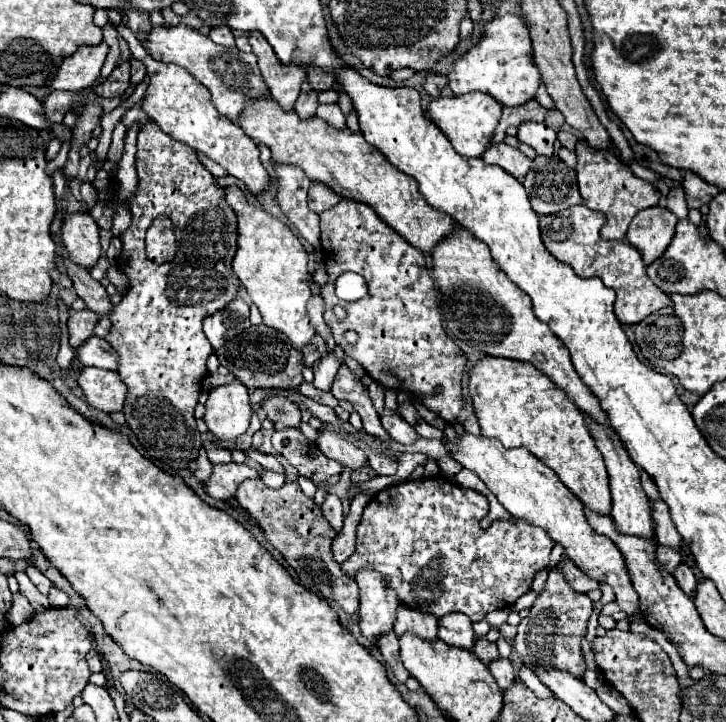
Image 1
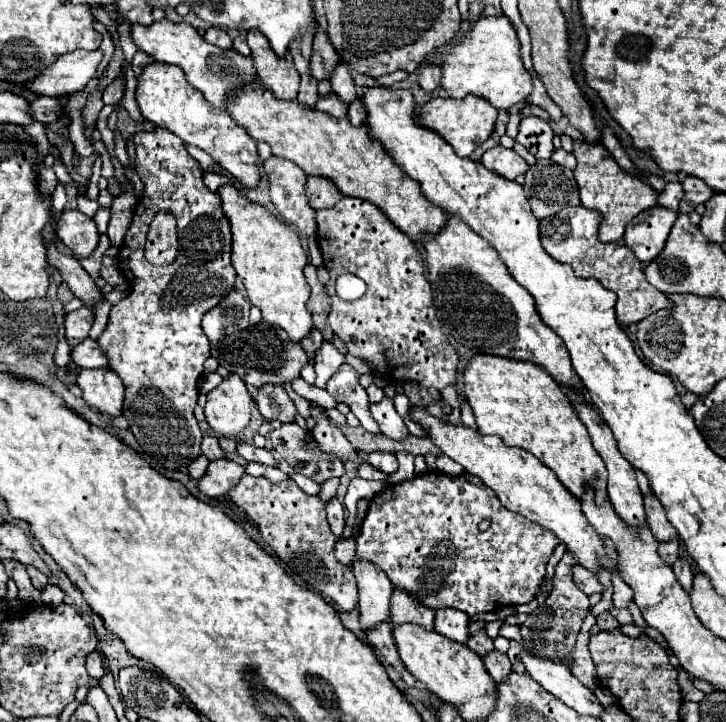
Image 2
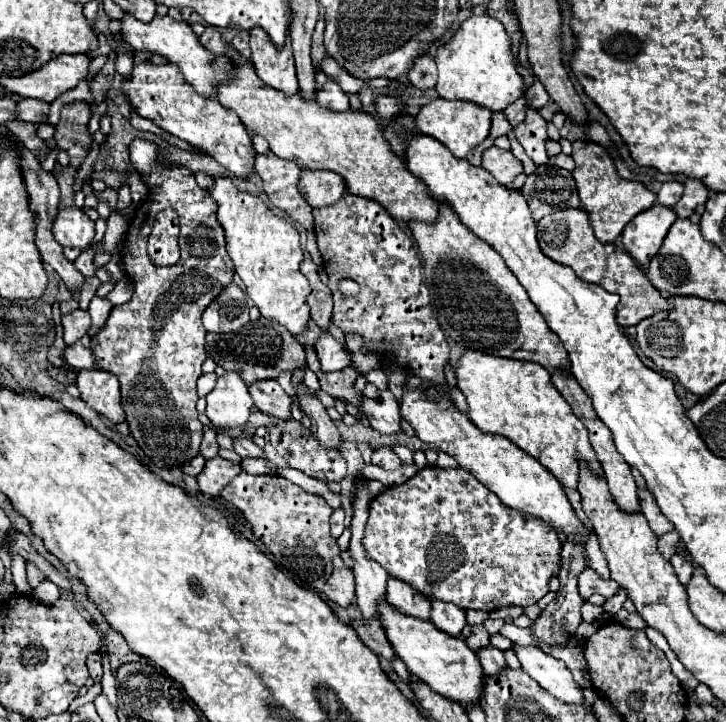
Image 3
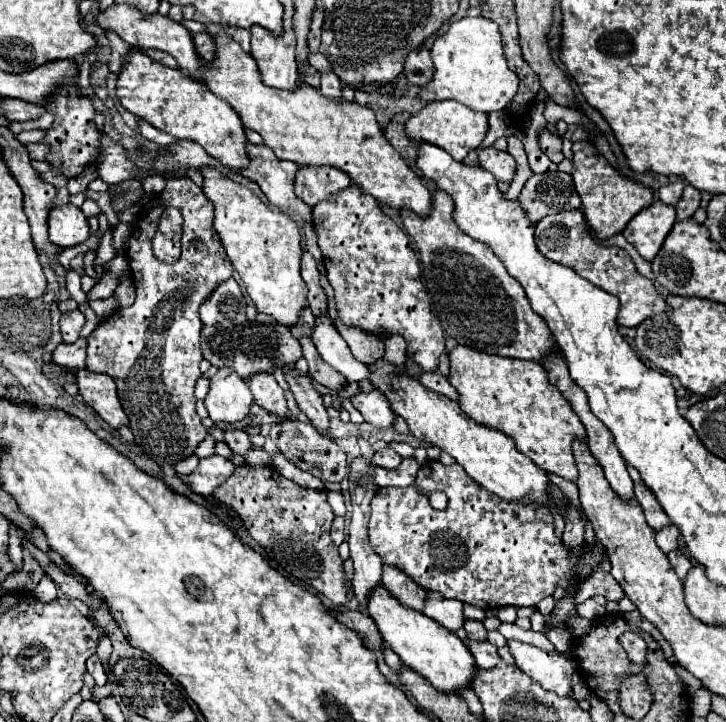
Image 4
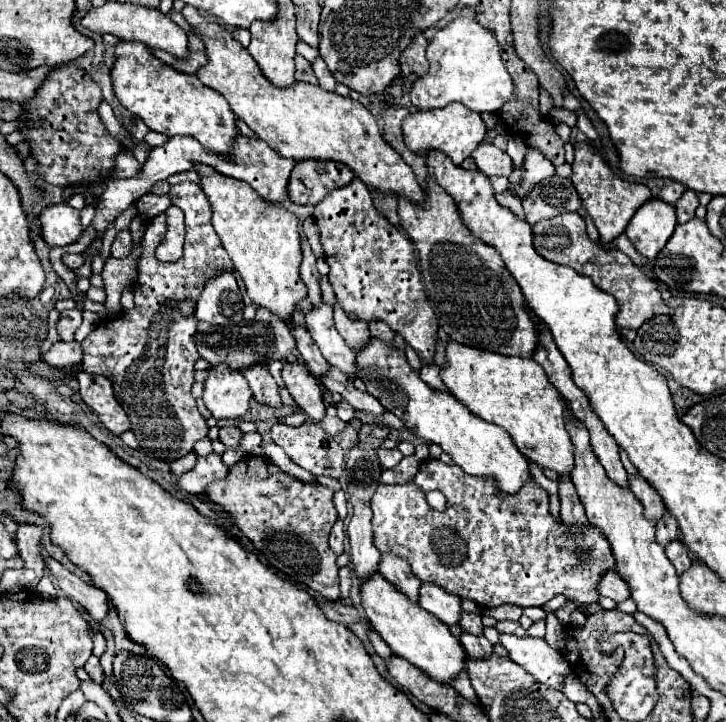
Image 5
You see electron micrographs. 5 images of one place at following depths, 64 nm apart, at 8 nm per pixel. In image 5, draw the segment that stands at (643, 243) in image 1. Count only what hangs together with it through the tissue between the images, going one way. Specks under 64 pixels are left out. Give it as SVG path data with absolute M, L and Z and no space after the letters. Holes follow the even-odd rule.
M652 198L632 216L626 236L634 248L648 260L654 260L676 228L676 210L658 198Z

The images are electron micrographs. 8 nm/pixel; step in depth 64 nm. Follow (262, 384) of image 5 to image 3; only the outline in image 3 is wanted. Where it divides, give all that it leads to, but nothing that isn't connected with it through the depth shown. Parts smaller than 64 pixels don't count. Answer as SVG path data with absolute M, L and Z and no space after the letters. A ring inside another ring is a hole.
M262 380L250 386L250 394L252 394L254 406L262 414L268 414L278 420L290 420L292 398L282 390L282 386L276 380Z

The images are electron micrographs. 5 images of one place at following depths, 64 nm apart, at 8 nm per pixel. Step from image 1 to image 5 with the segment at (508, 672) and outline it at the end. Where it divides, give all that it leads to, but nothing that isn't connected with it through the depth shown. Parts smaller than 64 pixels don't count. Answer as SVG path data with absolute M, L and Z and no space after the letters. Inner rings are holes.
M464 632L460 636L460 642L462 646L466 648L466 654L470 658L476 658L476 660L484 660L484 658L490 658L494 654L494 646L486 640L486 636L472 636L468 632Z

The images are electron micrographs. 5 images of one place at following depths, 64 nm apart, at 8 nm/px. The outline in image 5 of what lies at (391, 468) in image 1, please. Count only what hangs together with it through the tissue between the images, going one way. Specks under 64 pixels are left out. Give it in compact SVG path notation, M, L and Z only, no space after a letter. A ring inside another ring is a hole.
M378 448L378 450L376 450L376 454L378 454L378 460L380 460L382 468L394 468L394 466L402 460L402 454L400 454L400 450L398 450L398 448L394 448L394 450Z

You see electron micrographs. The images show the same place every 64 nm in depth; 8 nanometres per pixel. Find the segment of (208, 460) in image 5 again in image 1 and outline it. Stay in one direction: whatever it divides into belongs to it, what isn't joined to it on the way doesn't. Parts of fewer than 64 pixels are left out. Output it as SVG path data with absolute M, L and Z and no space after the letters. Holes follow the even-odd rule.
M236 462L218 464L218 466L214 466L214 472L204 486L212 498L232 500L234 492L242 484L242 480L250 480L250 478L258 478L258 476L260 474L246 464L236 464Z

